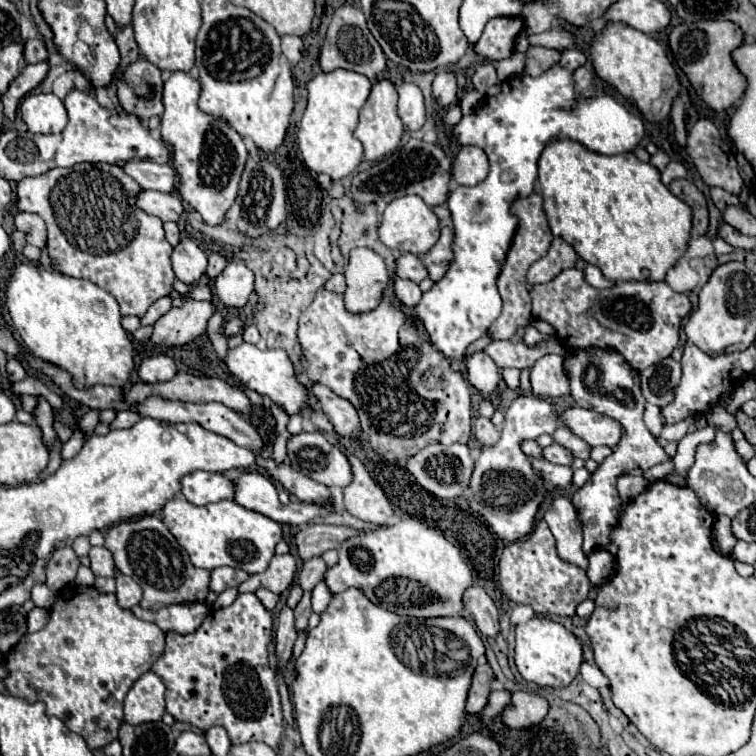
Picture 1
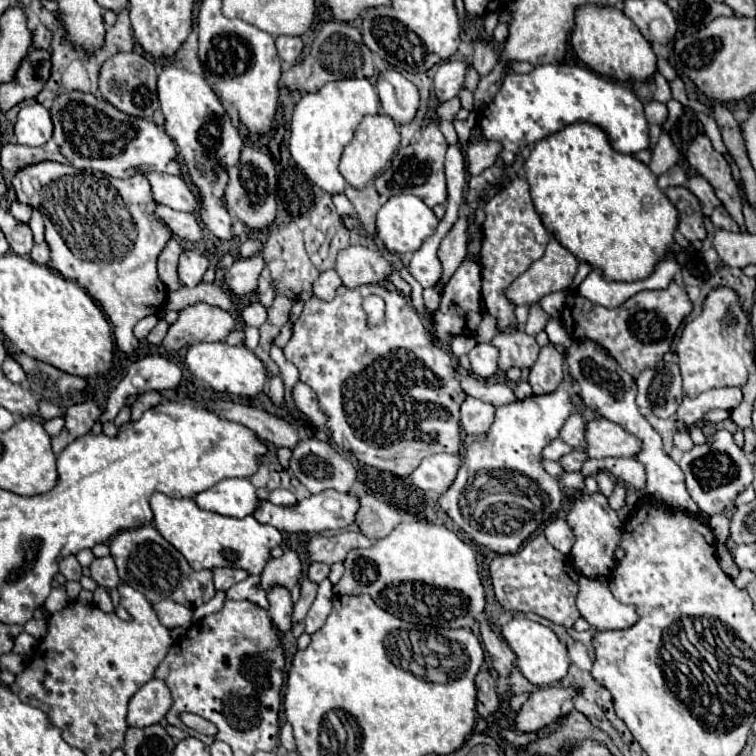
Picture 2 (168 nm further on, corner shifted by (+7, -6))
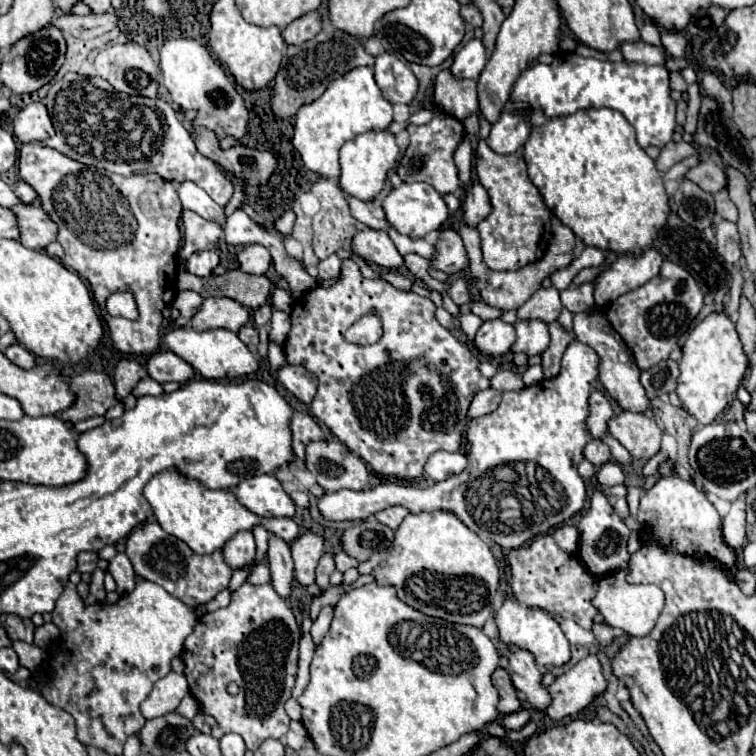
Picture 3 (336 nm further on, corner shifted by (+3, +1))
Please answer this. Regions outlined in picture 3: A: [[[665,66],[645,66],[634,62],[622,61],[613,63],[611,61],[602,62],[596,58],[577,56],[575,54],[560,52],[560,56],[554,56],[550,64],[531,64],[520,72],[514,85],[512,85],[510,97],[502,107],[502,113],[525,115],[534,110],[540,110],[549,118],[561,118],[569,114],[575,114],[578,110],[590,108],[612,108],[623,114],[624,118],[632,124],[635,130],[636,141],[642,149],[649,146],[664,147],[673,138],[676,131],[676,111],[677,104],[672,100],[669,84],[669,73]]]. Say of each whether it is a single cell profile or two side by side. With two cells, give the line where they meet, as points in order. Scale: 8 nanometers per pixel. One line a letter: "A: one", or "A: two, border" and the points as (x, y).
A: one

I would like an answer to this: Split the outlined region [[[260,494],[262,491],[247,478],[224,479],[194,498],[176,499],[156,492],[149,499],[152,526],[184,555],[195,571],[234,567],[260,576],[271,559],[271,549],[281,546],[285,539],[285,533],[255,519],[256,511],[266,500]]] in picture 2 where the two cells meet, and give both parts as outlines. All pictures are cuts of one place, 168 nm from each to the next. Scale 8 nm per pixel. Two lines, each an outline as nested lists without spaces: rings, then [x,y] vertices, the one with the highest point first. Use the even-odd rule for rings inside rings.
[[[230,478],[216,483],[213,487],[195,495],[193,499],[202,509],[214,513],[242,519],[254,516],[266,497],[247,478]]]
[[[156,492],[150,497],[149,505],[153,514],[152,526],[184,555],[195,571],[234,567],[260,576],[271,559],[271,549],[281,546],[285,539],[285,533],[272,525],[260,523],[254,516],[236,519],[220,515],[202,509],[193,498],[176,499]]]

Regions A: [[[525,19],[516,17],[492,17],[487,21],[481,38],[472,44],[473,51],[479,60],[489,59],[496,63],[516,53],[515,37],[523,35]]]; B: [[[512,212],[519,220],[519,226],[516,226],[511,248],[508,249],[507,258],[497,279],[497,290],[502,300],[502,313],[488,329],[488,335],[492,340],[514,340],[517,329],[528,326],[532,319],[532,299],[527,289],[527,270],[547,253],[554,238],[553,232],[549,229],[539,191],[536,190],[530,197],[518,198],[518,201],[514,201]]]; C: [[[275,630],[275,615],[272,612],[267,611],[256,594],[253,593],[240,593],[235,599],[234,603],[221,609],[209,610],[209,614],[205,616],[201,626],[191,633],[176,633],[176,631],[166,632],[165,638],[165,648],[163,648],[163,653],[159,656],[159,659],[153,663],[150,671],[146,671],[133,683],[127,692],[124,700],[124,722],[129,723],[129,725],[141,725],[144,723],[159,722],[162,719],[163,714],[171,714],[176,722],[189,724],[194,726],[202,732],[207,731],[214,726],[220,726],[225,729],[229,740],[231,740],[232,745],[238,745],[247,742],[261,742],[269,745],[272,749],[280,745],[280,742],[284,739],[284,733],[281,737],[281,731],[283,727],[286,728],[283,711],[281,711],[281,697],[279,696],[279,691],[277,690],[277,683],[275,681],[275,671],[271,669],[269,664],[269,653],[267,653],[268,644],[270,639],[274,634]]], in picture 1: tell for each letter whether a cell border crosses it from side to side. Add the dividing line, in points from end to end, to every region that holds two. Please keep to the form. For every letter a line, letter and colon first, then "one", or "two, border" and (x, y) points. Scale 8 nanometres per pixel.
A: one
B: one
C: two, border (150, 671), (160, 678), (164, 686), (163, 699), (166, 710)

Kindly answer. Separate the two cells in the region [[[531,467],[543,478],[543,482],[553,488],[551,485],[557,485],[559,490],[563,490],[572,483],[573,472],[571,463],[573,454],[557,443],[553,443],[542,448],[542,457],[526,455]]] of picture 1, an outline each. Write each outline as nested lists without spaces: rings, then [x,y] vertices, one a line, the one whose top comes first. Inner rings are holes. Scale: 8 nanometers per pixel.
[[[557,443],[542,448],[542,456],[549,463],[562,466],[571,466],[574,460],[573,454]]]
[[[526,455],[531,467],[543,478],[543,482],[553,488],[551,485],[557,485],[559,490],[563,490],[567,485],[572,483],[573,472],[571,466],[555,465],[549,463],[545,458]]]

